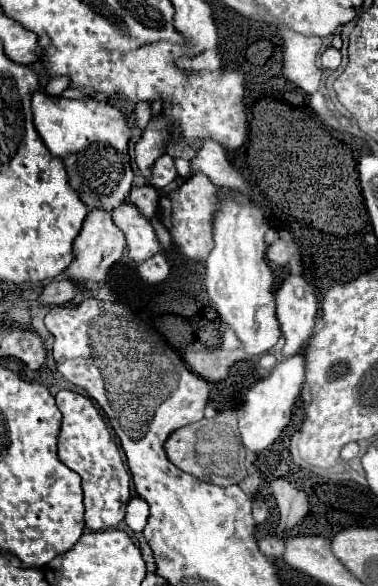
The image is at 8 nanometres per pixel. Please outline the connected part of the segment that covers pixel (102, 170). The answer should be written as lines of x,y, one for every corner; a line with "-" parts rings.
35,91
31,99
35,119
33,123
37,127
37,133
41,135
47,149
63,161
69,175
69,185
77,191
87,209
103,209
113,213
115,207
121,207
133,183
133,171
129,167
127,155
131,129
127,127
123,113
109,101
101,101
95,97
59,99
45,91

